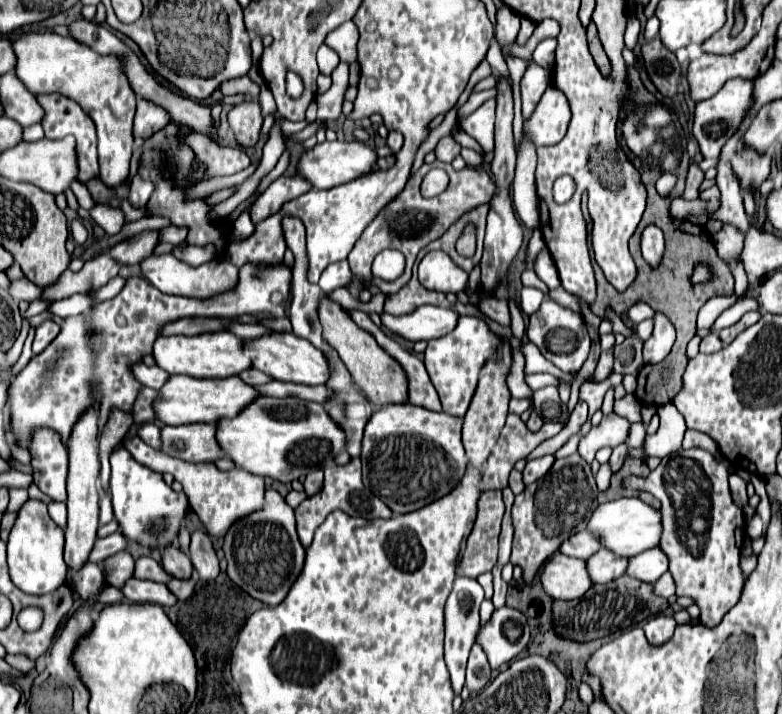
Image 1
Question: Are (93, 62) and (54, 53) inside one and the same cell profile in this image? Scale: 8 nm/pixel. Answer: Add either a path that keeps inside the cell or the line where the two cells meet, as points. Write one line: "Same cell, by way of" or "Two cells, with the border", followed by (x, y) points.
Same cell, by way of (74, 57)

